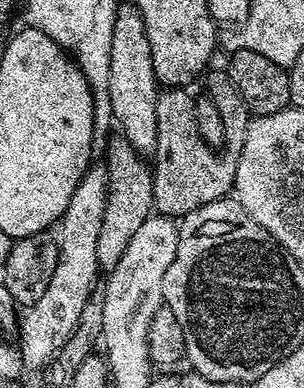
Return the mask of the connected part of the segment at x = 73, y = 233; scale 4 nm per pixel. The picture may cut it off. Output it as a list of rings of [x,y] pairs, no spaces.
[[[96,160],[89,165],[78,188],[74,188],[74,196],[70,196],[70,204],[66,204],[62,216],[54,224],[54,237],[60,255],[50,288],[42,292],[42,300],[23,311],[18,334],[24,337],[24,343],[19,343],[18,353],[25,367],[47,367],[60,346],[73,337],[81,325],[80,317],[88,306],[88,297],[96,286],[96,274],[100,270],[98,236],[102,232],[107,199],[108,167],[103,161]]]

